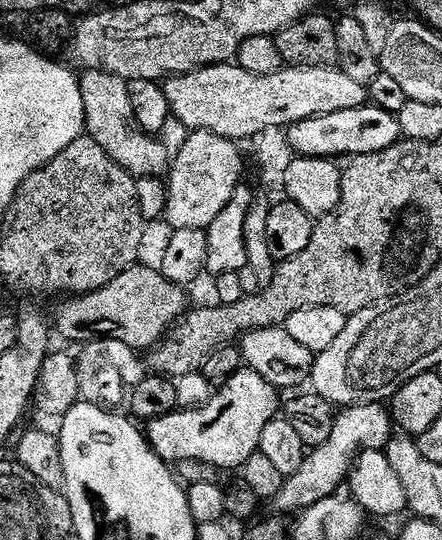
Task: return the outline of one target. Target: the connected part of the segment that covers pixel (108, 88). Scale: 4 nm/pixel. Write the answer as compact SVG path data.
M85 70L80 75L81 92L83 96L83 112L85 113L85 134L111 156L115 164L119 164L128 174L134 178L155 178L164 175L171 165L170 151L165 151L165 146L154 135L144 134L137 127L135 116L131 112L131 100L129 99L129 87L123 78L117 78L114 74L106 74L104 70Z

